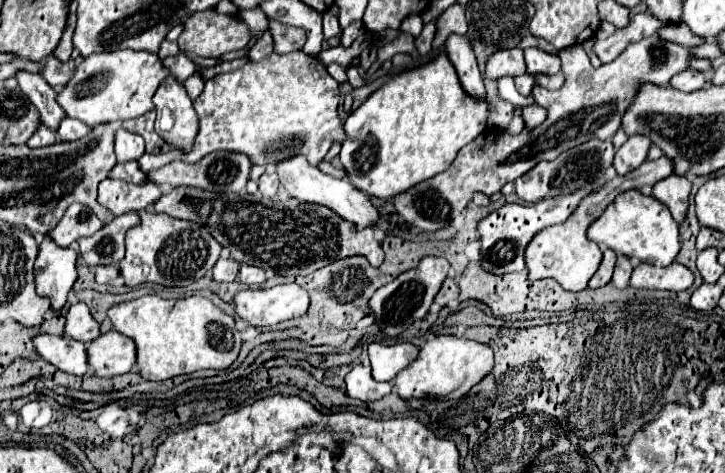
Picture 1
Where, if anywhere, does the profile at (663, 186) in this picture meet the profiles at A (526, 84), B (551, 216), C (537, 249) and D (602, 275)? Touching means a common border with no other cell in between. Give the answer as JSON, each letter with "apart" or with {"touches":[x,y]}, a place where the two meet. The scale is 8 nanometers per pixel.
{"A":"apart","B":"apart","C":{"touches":[661,179]},"D":"apart"}

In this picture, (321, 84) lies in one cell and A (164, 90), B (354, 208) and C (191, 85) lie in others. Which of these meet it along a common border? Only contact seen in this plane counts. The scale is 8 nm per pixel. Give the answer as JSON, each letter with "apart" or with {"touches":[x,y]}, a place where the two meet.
{"A":{"touches":[195,134]},"B":{"touches":[294,155]},"C":{"touches":[201,91]}}

